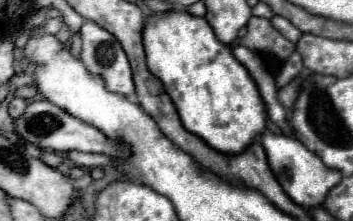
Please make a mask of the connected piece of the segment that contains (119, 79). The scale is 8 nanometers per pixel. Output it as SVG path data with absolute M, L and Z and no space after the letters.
M84 21L82 25L82 53L80 59L84 67L100 77L108 91L120 95L134 95L132 71L122 51L120 43L112 33L98 27L94 21Z

